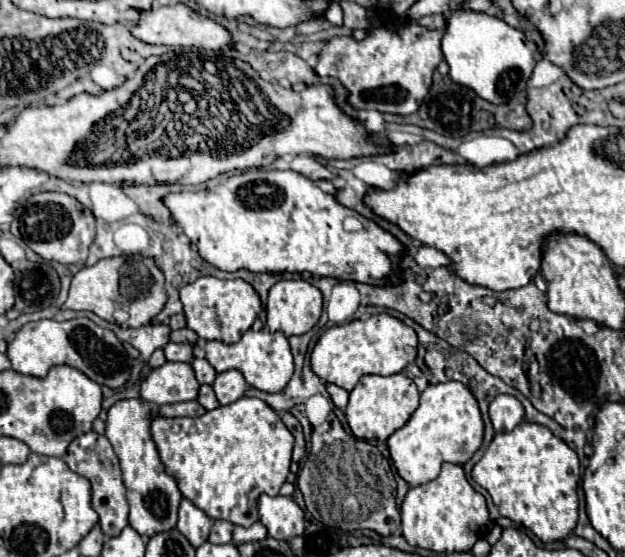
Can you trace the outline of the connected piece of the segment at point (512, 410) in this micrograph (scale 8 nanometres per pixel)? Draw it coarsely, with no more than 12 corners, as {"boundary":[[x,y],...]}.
{"boundary":[[503,394],[489,404],[495,432],[509,432],[523,422],[523,406]]}

